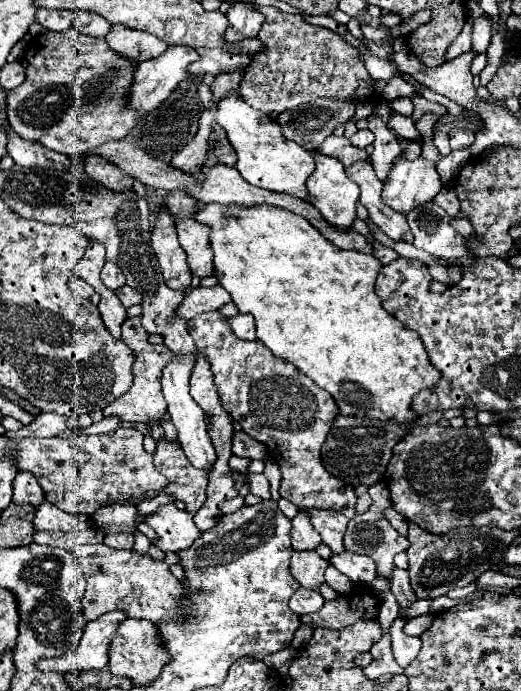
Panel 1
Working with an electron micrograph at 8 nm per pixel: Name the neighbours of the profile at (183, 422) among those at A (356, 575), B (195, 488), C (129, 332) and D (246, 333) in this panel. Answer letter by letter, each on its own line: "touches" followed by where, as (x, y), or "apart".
A: apart
B: touches (189, 459)
C: touches (161, 383)
D: apart

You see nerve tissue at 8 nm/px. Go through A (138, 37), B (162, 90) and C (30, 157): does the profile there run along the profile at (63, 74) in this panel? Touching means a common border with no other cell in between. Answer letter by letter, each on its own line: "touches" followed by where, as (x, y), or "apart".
A: touches (117, 53)
B: touches (128, 93)
C: touches (36, 142)

